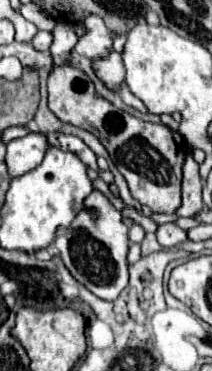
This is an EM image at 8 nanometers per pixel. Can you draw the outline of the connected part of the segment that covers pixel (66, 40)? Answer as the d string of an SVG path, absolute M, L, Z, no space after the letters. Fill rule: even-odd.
M57 21L52 31L50 52L56 66L47 79L48 108L54 112L58 120L78 128L84 126L84 130L92 132L104 144L112 162L116 164L120 174L126 178L132 196L142 206L148 206L152 212L174 214L174 210L180 206L182 164L188 154L188 144L184 144L184 138L180 138L180 152L178 152L178 134L174 134L168 126L144 122L126 112L120 112L110 102L98 98L94 94L94 84L88 80L88 76L64 64L66 54L78 42L78 36L71 27L66 22Z

